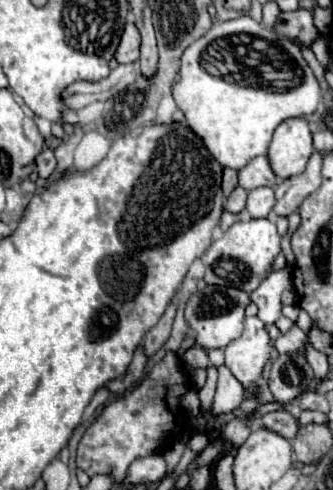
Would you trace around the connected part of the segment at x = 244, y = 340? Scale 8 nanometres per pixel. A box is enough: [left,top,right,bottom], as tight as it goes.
[225,316,273,386]

